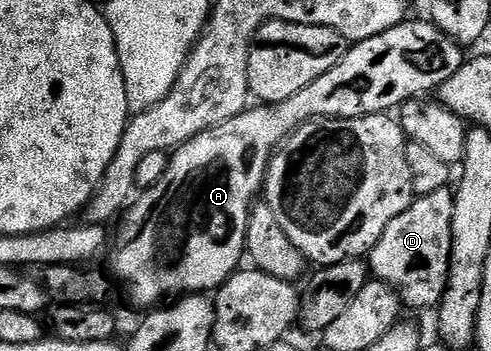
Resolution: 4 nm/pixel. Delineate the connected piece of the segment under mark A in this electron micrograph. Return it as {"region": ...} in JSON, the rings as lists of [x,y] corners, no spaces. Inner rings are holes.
{"region":[[[405,20],[399,26],[372,36],[370,40],[349,45],[346,56],[338,65],[330,68],[326,76],[314,80],[314,84],[302,88],[302,92],[290,96],[290,100],[253,105],[243,114],[194,136],[186,144],[171,151],[162,180],[143,191],[129,205],[119,223],[120,239],[114,242],[112,270],[117,280],[128,289],[128,298],[134,305],[148,312],[163,307],[177,296],[207,295],[219,290],[241,269],[240,261],[245,261],[248,248],[248,217],[261,197],[272,155],[281,149],[282,144],[287,143],[284,141],[300,125],[301,129],[309,120],[361,118],[395,111],[406,102],[431,95],[428,94],[431,90],[432,93],[439,91],[440,86],[446,84],[450,76],[454,76],[454,72],[463,68],[466,61],[465,47],[447,38],[431,21],[412,21]]]}

